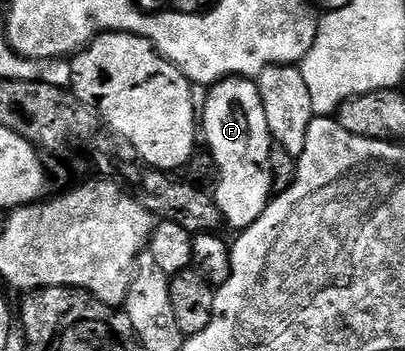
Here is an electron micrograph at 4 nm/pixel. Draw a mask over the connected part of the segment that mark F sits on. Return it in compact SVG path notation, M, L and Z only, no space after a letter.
M228 76L217 84L209 85L206 105L200 108L200 128L204 133L204 144L210 147L210 156L214 159L214 168L218 171L218 181L212 191L212 203L217 215L223 216L234 230L248 227L266 209L272 199L270 192L270 148L272 137L268 130L268 118L264 115L264 104L260 90L253 79L245 76Z

